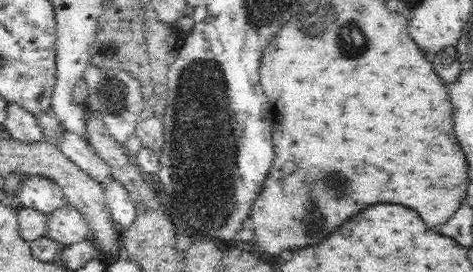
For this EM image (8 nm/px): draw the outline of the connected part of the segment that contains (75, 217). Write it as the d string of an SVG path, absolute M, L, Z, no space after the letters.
M66 204L47 218L47 234L45 236L56 241L63 249L89 240L92 230L82 213Z

